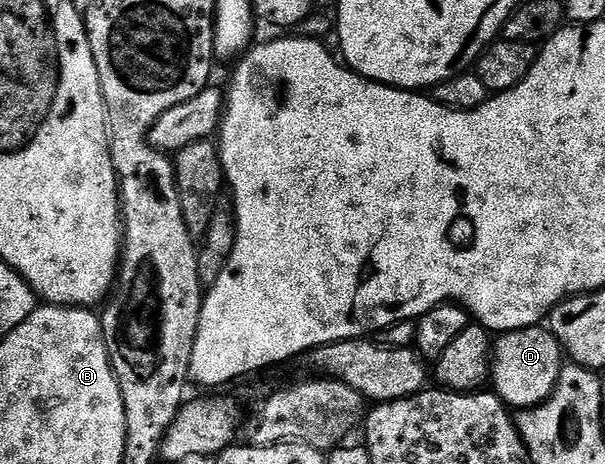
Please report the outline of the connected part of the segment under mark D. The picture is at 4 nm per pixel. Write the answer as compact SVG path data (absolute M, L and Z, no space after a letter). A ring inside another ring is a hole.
M534 326L503 332L493 345L491 388L510 409L536 408L555 390L562 367L562 346L548 327Z

